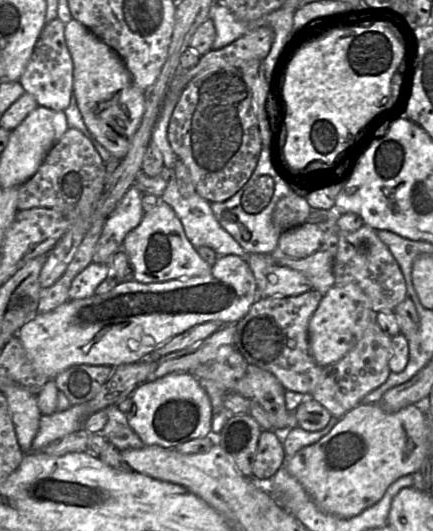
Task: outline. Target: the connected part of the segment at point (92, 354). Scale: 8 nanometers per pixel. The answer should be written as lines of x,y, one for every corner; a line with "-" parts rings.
228,255
219,256
216,263
212,266
211,273
206,276
194,276
182,279
174,279
167,282
161,283
150,283
144,284
135,280
127,281
118,284
110,292
103,295
93,295
92,297
85,299
68,300
56,309
37,314
32,320
26,322
19,330
18,337
27,353
27,356
33,366
38,370
38,372
46,375
49,379
54,379
59,373
65,369
80,364
87,364
93,366
109,366
118,367
124,364
135,363
148,358
149,355
156,350
159,346
163,345
171,338
184,333
193,326
210,322
210,321
220,321
223,324
236,324
240,319
242,319
251,308
252,304
257,300
257,284
255,277
249,268
246,261
238,256

